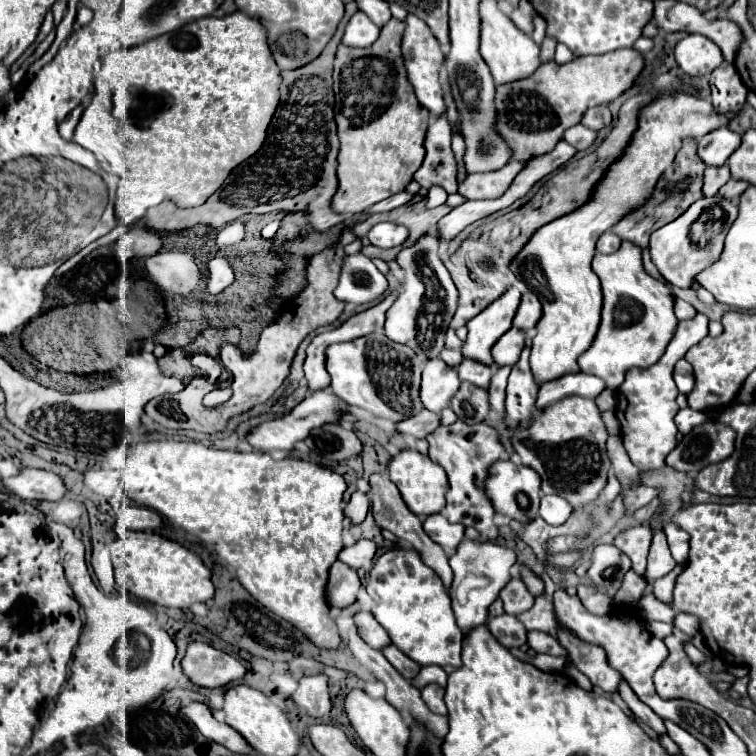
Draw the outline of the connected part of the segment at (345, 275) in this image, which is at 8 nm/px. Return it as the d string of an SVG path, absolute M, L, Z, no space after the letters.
M353 240L345 246L345 264L341 270L335 296L341 302L351 302L355 306L375 302L387 290L387 278L377 270L371 258L361 254L361 242Z

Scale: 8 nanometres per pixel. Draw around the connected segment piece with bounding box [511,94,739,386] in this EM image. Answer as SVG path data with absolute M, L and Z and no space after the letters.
M663 94L661 98L657 98L655 102L651 102L649 106L645 106L639 112L639 128L635 130L631 144L627 146L625 154L609 168L609 174L605 174L605 178L597 186L591 202L587 202L583 206L583 210L575 210L573 214L569 214L565 218L545 224L541 230L537 230L537 234L533 234L533 238L527 242L527 246L521 250L521 254L517 254L517 258L511 262L513 274L533 294L537 294L537 298L541 298L541 304L543 304L543 316L537 322L537 334L535 334L533 346L531 346L531 370L533 370L535 382L539 386L545 382L557 380L565 374L579 372L577 358L593 344L593 338L599 330L603 296L601 296L599 278L591 270L591 260L595 254L597 238L605 230L609 230L617 222L617 218L629 214L629 210L635 210L637 206L641 206L645 202L645 198L649 198L649 192L653 192L657 178L663 174L667 164L673 162L673 154L677 154L677 146L681 146L681 142L685 138L689 138L689 136L701 138L721 126L727 126L735 116L739 116L739 112L717 114L713 110L711 102L705 98L697 98L697 96L689 96L689 94Z

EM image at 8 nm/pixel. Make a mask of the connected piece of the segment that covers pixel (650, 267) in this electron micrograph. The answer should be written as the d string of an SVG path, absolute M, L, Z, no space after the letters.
M646 247L642 251L642 258L643 258L643 266L645 270L654 278L657 278L657 280L663 282L664 284L668 284L668 282L659 274L657 268L653 264L650 254L649 254L649 249Z

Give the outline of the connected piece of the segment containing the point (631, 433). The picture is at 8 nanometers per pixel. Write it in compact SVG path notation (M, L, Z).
M697 314L693 320L679 322L677 332L673 340L669 342L665 354L661 360L649 368L643 370L629 370L625 374L625 382L619 386L619 406L615 408L615 414L621 422L621 436L625 450L631 458L631 462L639 470L655 470L665 466L665 458L669 452L677 446L677 426L673 422L675 414L679 412L679 406L675 402L677 398L677 386L671 378L673 366L677 360L685 356L685 352L695 346L699 340L707 336L707 318L703 314Z

